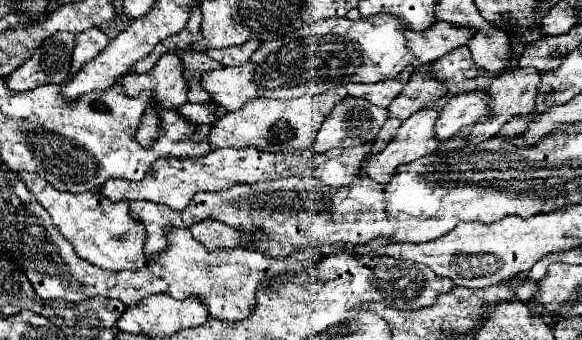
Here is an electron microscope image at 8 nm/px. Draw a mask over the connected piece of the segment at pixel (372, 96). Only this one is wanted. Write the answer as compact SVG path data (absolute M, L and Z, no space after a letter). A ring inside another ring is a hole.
M404 70L400 74L400 78L384 80L384 82L376 82L376 84L348 84L346 90L348 90L350 96L366 98L376 106L388 108L388 104L402 92L402 86L408 82L410 74L412 74L410 70Z

